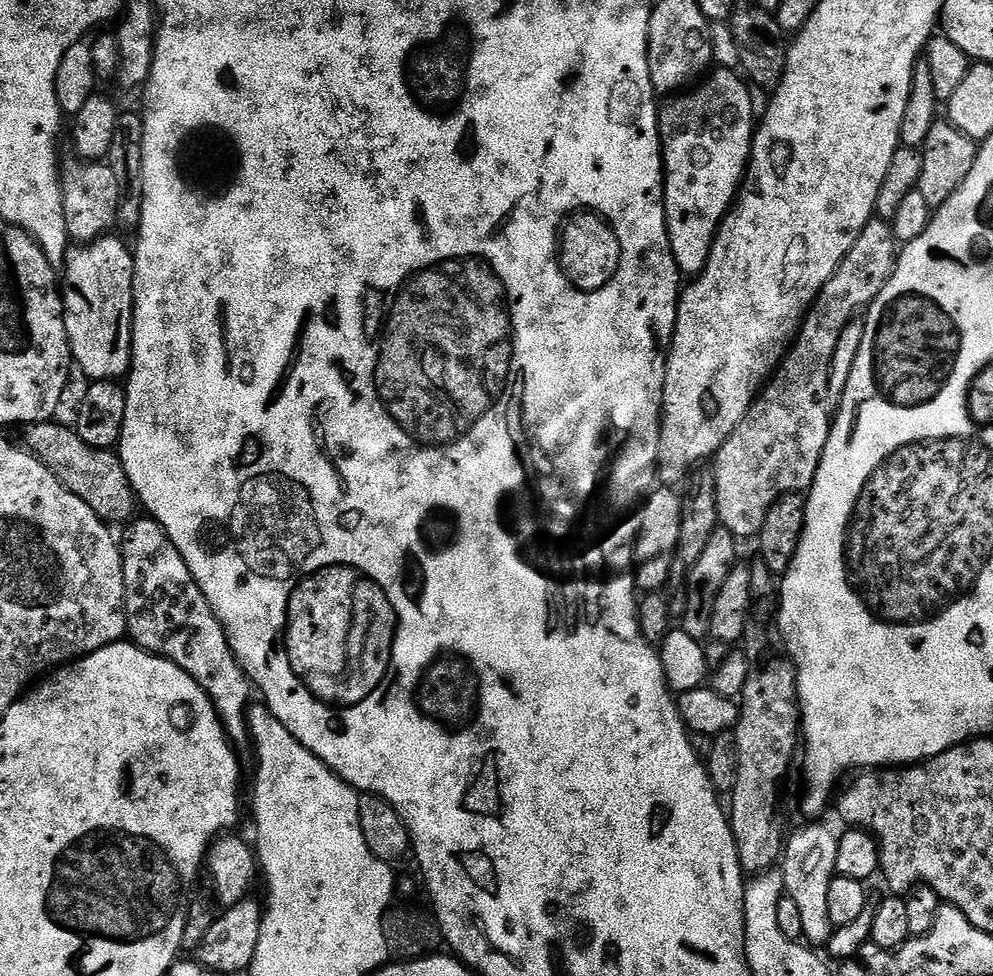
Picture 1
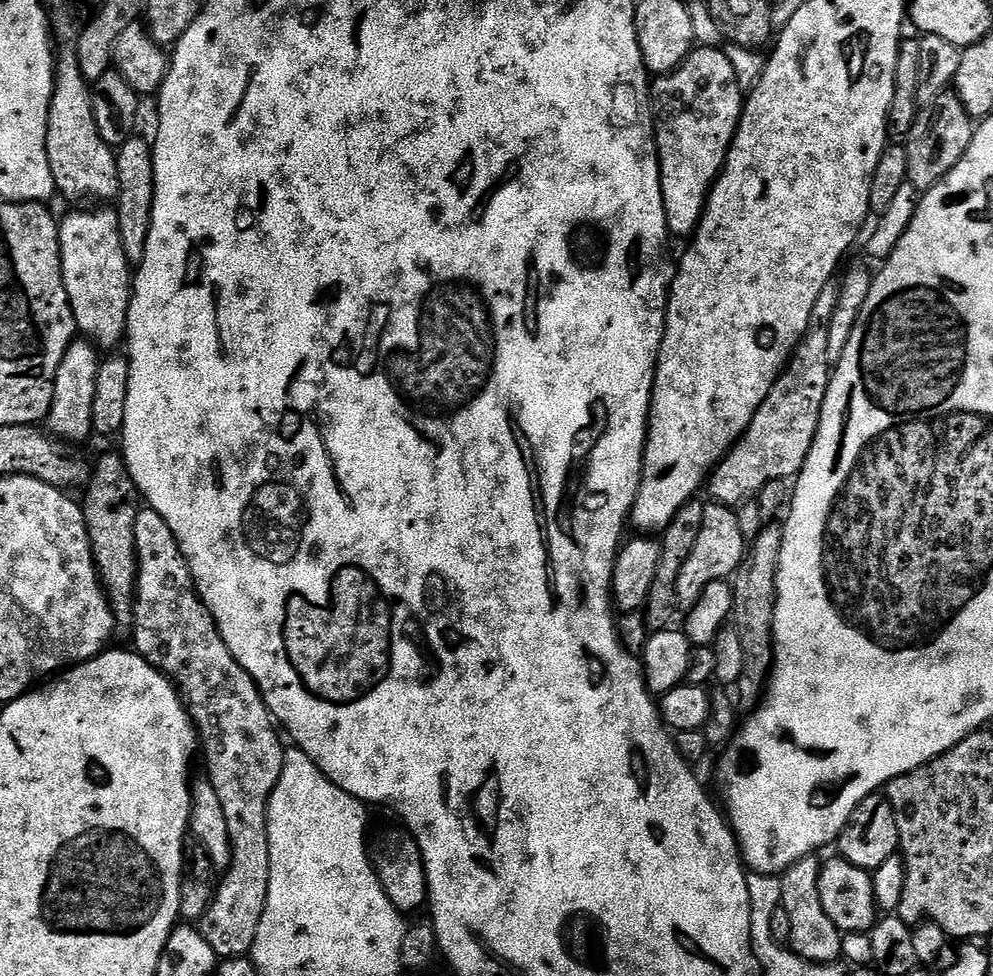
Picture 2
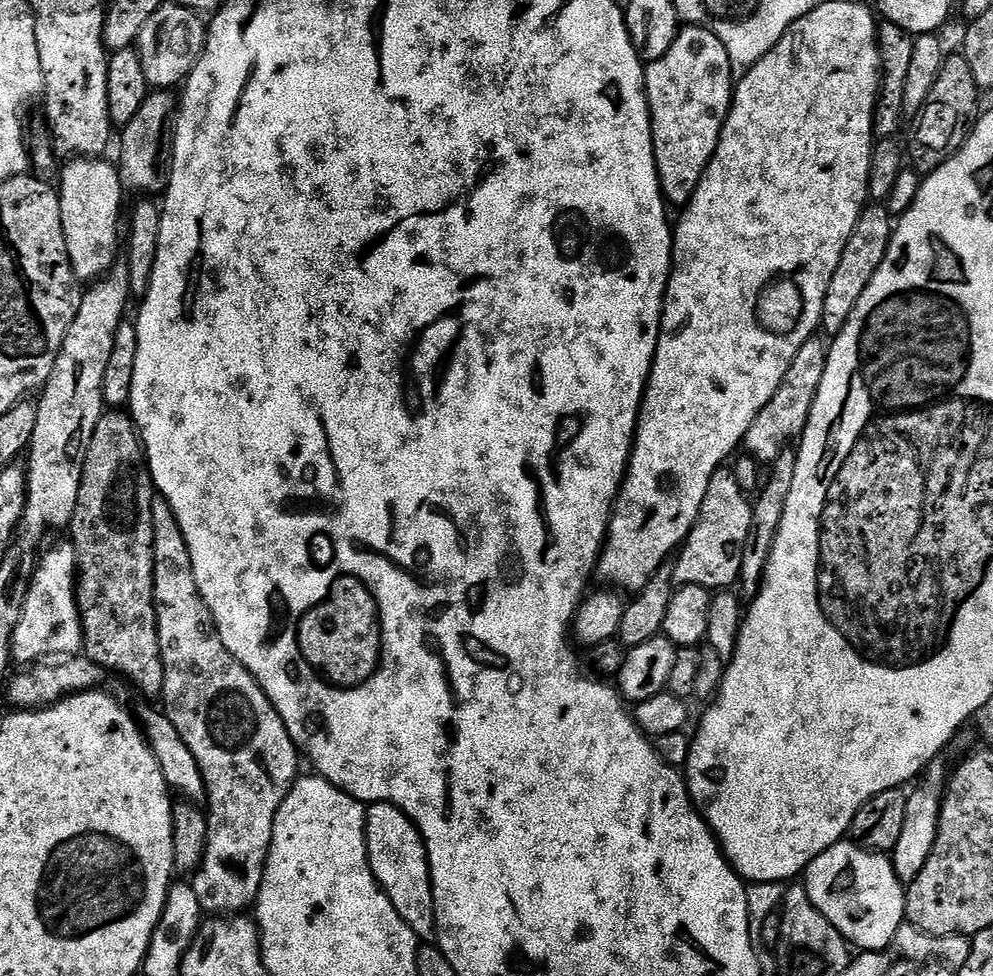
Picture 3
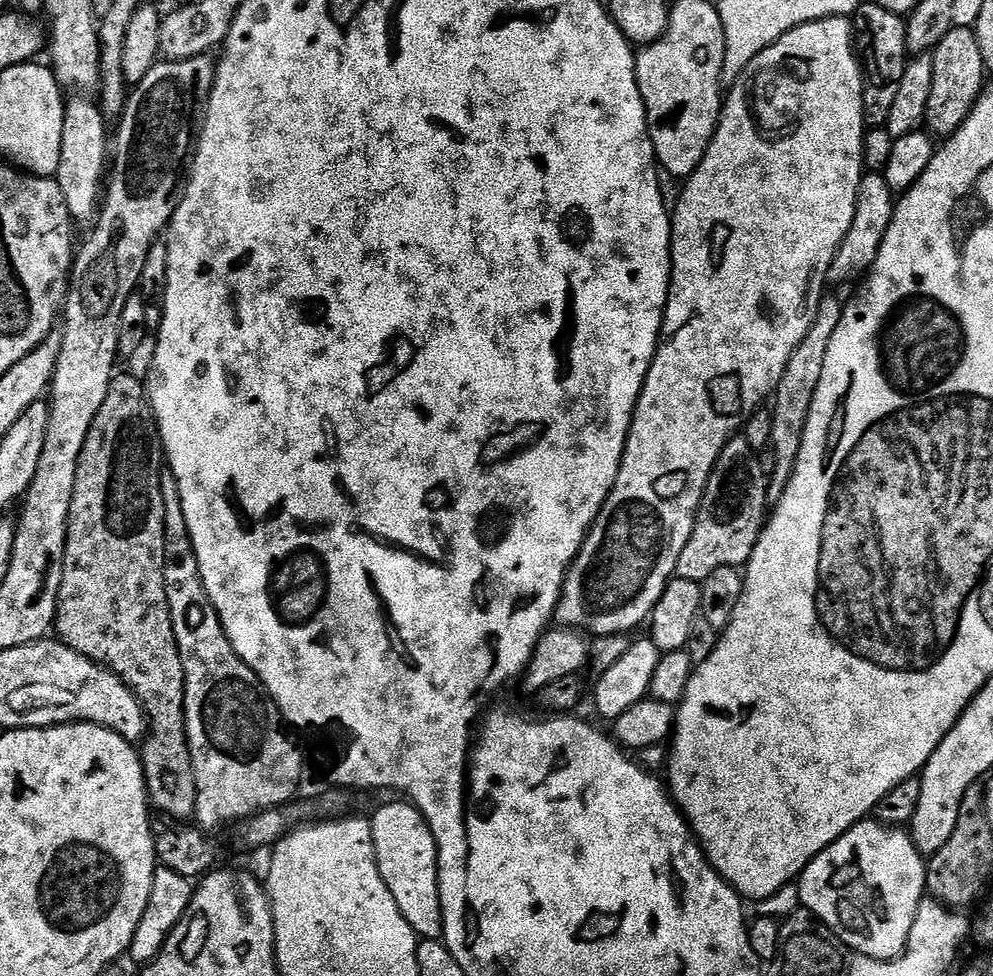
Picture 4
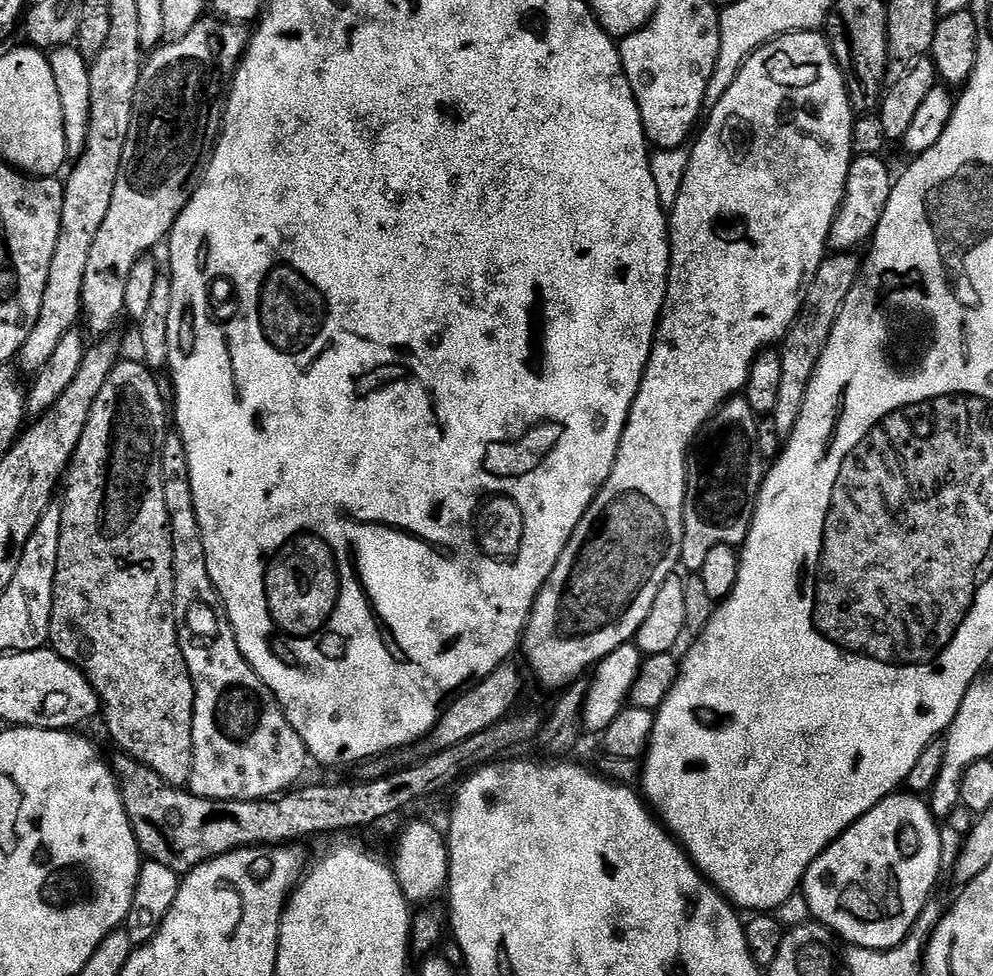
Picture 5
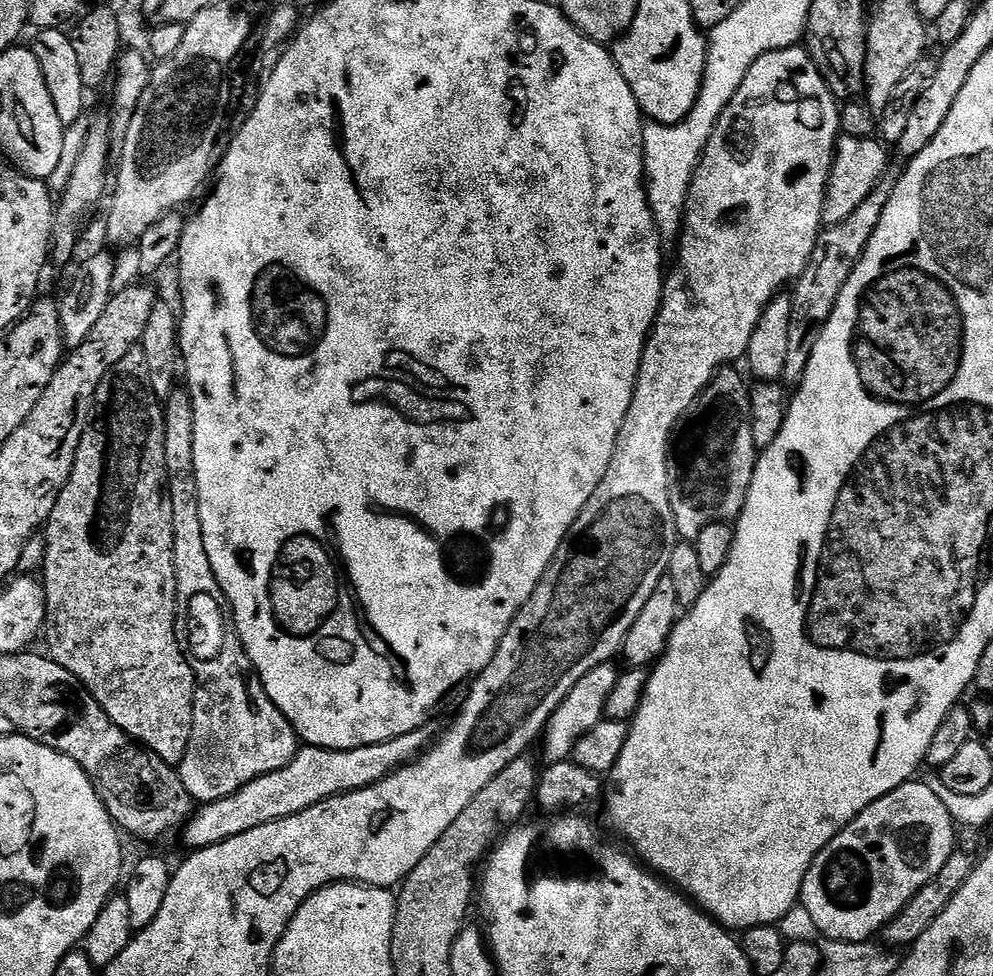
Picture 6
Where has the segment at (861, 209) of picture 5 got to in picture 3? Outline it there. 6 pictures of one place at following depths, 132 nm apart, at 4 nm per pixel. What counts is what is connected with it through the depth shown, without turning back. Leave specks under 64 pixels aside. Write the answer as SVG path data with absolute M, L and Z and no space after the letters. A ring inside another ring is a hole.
M869 203L860 213L858 226L854 226L854 234L850 234L850 242L846 242L846 250L842 250L842 262L838 262L838 270L834 270L834 278L830 278L830 290L826 294L826 302L822 302L820 328L825 332L823 333L825 337L836 337L846 326L850 314L854 314L854 306L858 306L858 298L862 298L862 290L870 286L870 278L878 274L878 266L882 266L882 258L886 258L886 250L892 241L893 227L894 217L883 203Z

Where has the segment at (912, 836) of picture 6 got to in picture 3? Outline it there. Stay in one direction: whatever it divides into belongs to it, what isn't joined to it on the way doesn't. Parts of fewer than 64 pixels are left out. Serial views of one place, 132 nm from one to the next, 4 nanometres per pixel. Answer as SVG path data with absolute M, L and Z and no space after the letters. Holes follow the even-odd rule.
M851 842L830 846L802 876L810 902L837 928L853 949L884 952L893 947L898 930L906 922L904 893L906 886L894 874L891 859L883 852L867 852Z

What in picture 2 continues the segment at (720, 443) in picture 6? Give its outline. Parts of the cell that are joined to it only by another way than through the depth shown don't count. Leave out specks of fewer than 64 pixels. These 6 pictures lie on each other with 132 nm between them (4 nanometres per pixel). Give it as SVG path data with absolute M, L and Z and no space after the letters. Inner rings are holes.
M708 502L704 504L702 514L702 531L698 534L698 542L694 550L690 550L690 558L686 558L686 566L682 566L682 574L678 574L676 583L677 609L687 610L698 602L702 590L715 580L728 580L742 562L746 545L742 538L742 530L738 527L735 511L727 504Z

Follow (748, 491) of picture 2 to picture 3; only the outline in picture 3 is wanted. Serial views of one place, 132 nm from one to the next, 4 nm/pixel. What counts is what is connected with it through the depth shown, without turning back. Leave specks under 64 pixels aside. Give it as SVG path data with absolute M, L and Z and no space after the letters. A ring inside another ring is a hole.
M823 339L808 340L794 354L794 362L790 362L790 370L786 370L786 378L782 378L782 386L774 390L774 398L758 410L758 418L750 422L750 430L744 436L742 445L747 455L761 462L771 462L780 457L791 442L799 441L804 435L804 427L810 418L810 410L814 406L814 398L818 394L818 386L822 386L822 374L826 374L829 345Z

